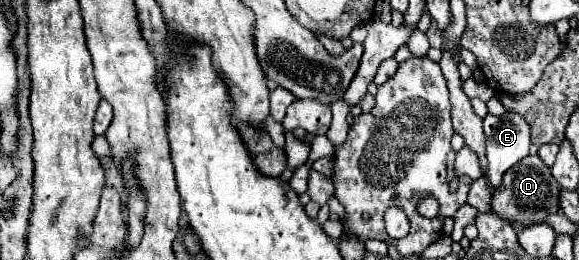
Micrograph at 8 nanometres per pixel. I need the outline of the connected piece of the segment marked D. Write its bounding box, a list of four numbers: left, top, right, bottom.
[492,156,558,226]

